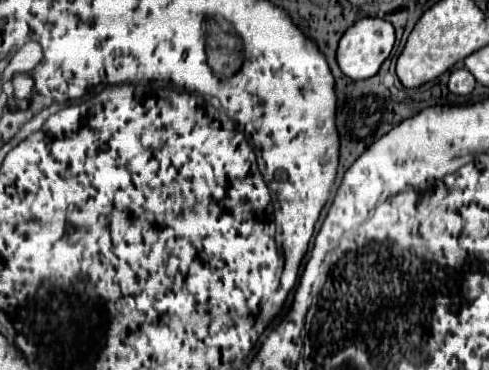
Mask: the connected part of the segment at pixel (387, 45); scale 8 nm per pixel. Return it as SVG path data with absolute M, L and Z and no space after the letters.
M365 17L355 21L341 37L339 41L339 49L337 49L337 61L341 71L351 77L351 79L369 79L373 77L381 63L389 57L391 49L395 43L395 27L385 21L385 19L377 19L377 17Z

